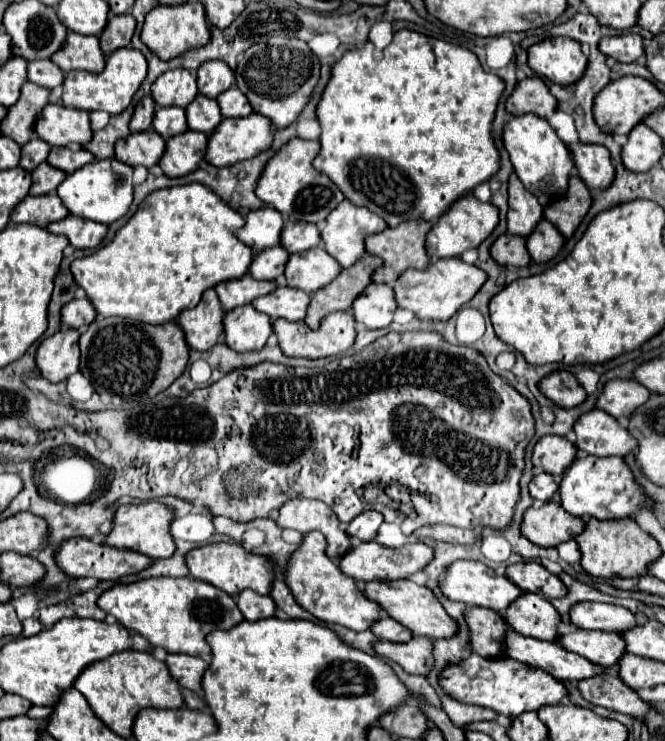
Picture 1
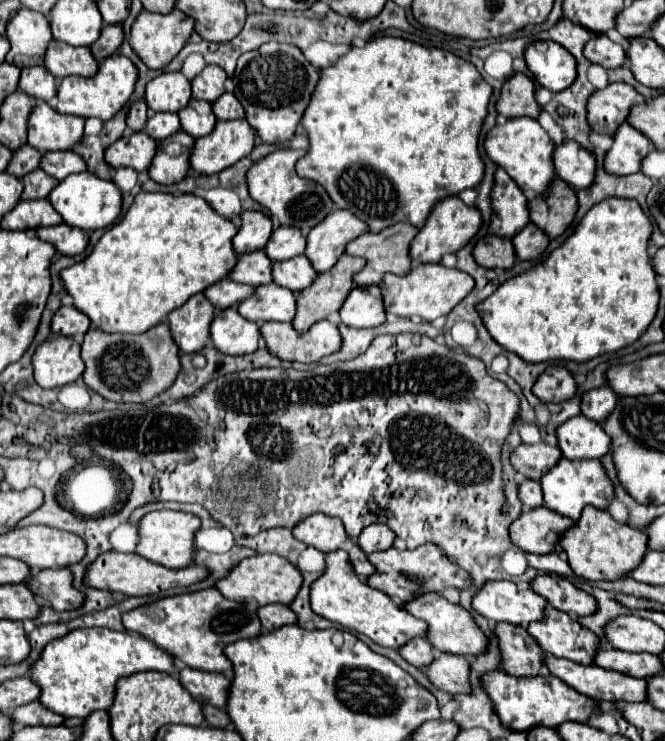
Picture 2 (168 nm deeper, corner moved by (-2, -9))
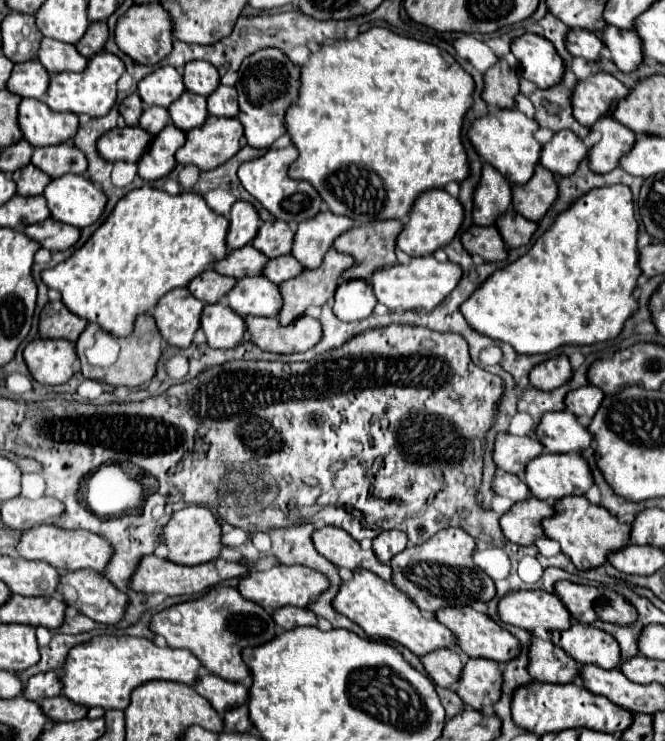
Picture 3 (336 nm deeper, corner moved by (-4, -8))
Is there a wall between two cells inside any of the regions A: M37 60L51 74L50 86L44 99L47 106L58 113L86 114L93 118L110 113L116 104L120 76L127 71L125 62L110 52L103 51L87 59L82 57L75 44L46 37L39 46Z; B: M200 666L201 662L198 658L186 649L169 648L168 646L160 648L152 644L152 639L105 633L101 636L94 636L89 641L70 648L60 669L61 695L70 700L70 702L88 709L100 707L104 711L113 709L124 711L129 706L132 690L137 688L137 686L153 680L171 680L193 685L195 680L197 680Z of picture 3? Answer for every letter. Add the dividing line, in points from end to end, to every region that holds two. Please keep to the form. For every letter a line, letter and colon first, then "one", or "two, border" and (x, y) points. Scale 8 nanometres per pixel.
A: two, border (89, 59), (82, 71), (60, 71), (51, 75)
B: one

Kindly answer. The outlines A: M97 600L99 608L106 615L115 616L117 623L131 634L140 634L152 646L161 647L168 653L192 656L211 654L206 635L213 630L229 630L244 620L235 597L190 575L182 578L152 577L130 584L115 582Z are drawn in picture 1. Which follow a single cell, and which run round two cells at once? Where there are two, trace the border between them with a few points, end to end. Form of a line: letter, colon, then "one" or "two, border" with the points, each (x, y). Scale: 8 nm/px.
A: one

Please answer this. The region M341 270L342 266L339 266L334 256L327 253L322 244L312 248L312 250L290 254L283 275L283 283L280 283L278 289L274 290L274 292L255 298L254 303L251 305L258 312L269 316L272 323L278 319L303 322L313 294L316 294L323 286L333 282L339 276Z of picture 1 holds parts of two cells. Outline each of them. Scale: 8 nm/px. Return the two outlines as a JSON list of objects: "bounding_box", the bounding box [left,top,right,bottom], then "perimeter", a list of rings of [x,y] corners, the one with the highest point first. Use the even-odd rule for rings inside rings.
[{"bounding_box":[283,245,342,296],"perimeter":[[[324,245],[312,250],[290,254],[283,275],[283,284],[289,288],[303,290],[309,296],[339,276],[342,266],[334,256],[327,253]]]},{"bounding_box":[255,283,311,323],"perimeter":[[[280,283],[277,290],[266,294],[260,298],[255,298],[255,310],[270,317],[272,323],[278,319],[292,322],[303,322],[306,318],[308,306],[310,306],[311,296],[303,290],[289,288]]]}]

